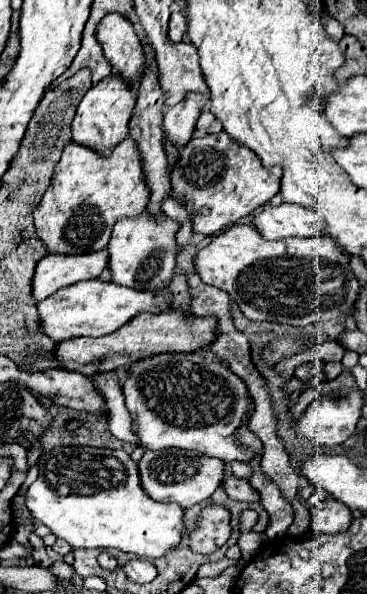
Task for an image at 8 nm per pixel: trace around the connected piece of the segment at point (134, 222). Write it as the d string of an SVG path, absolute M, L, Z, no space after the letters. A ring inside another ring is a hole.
M143 212L137 218L121 218L109 240L109 272L111 282L123 284L135 290L159 292L167 286L175 272L175 254L177 254L177 234L179 224L171 218L153 218Z

